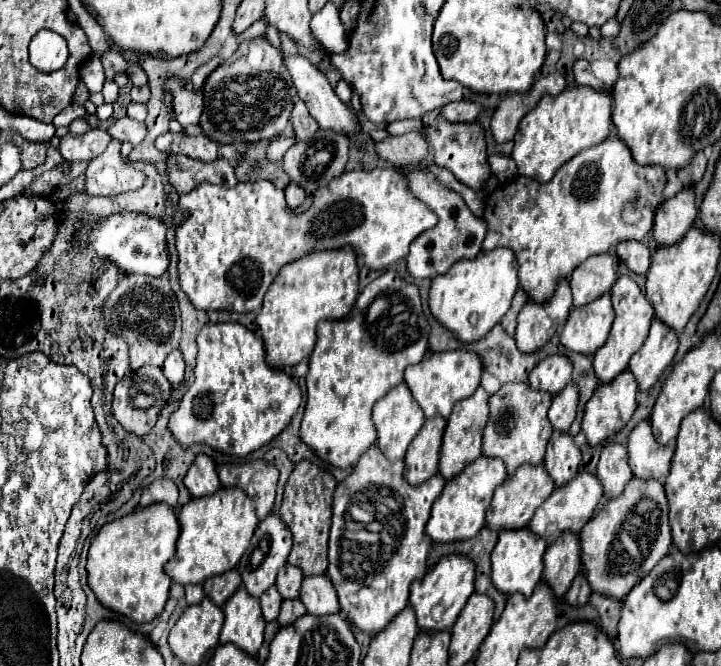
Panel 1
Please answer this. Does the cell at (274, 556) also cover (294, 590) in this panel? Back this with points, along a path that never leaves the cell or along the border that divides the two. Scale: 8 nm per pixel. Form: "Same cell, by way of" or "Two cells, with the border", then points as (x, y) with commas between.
Two cells, with the border (275, 585), (276, 578), (278, 577), (278, 572), (287, 563)

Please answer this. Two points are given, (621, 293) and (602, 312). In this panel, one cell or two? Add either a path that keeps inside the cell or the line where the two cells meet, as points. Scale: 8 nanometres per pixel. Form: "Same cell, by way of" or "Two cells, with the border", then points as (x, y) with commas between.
Two cells, with the border (593, 357), (596, 350), (606, 343), (615, 318), (610, 293)

